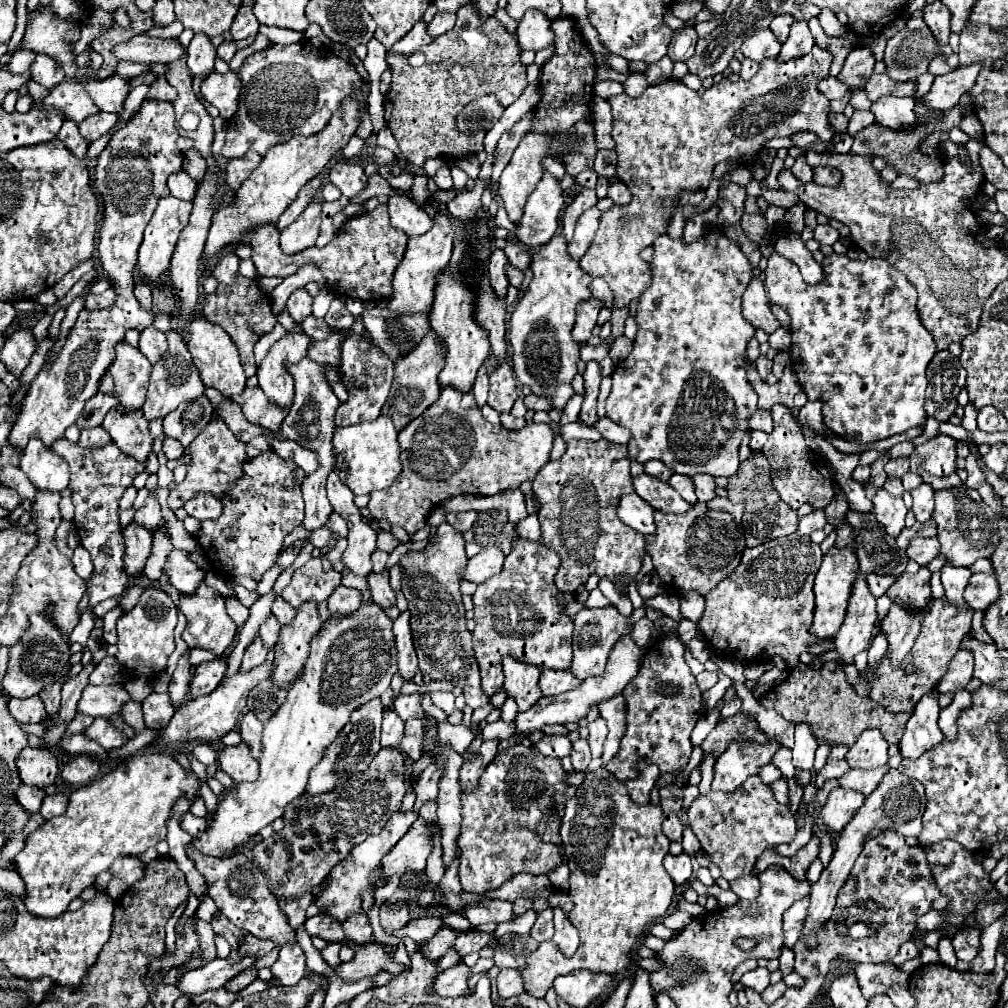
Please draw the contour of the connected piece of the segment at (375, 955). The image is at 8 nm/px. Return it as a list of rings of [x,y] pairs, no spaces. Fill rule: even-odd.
[[[371,942],[365,946],[359,946],[355,950],[355,958],[351,962],[343,962],[337,968],[337,974],[343,980],[355,982],[361,980],[365,976],[375,976],[377,972],[389,972],[389,974],[401,974],[405,972],[409,966],[403,966],[399,962],[393,960],[393,956],[389,954],[389,950],[385,950],[381,944]]]

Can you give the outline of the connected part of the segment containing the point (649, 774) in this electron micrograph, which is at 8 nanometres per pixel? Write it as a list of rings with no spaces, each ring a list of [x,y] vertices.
[[[651,764],[649,768],[645,768],[635,780],[629,780],[625,782],[627,790],[629,790],[629,796],[637,802],[637,804],[647,804],[649,802],[649,792],[651,788],[655,786],[657,778],[661,776],[659,768],[655,768],[655,764]]]

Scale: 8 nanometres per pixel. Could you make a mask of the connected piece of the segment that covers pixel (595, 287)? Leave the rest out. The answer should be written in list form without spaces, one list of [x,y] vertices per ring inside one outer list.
[[[595,278],[595,280],[591,282],[591,294],[593,294],[595,298],[603,300],[605,306],[611,310],[611,290],[609,290],[609,286],[607,286],[607,282],[605,282],[603,278]]]

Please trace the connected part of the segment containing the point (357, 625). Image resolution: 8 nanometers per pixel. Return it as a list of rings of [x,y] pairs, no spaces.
[[[365,604],[359,610],[355,610],[351,616],[341,616],[335,620],[329,620],[323,624],[315,640],[311,642],[311,654],[305,662],[301,678],[293,684],[291,692],[287,694],[287,702],[279,708],[279,712],[265,722],[263,730],[263,748],[259,756],[259,778],[251,782],[243,782],[227,790],[217,806],[217,812],[213,814],[213,822],[203,830],[203,834],[195,836],[191,846],[199,850],[205,856],[215,858],[229,858],[233,852],[237,852],[241,846],[245,846],[253,836],[257,836],[265,826],[269,826],[273,820],[283,816],[283,808],[295,800],[295,796],[301,796],[307,786],[307,778],[311,768],[321,760],[323,748],[335,740],[339,734],[339,728],[347,724],[351,712],[359,708],[359,704],[365,704],[367,700],[373,700],[381,696],[395,674],[395,640],[391,632],[393,622],[387,618],[385,610],[377,604]]]

